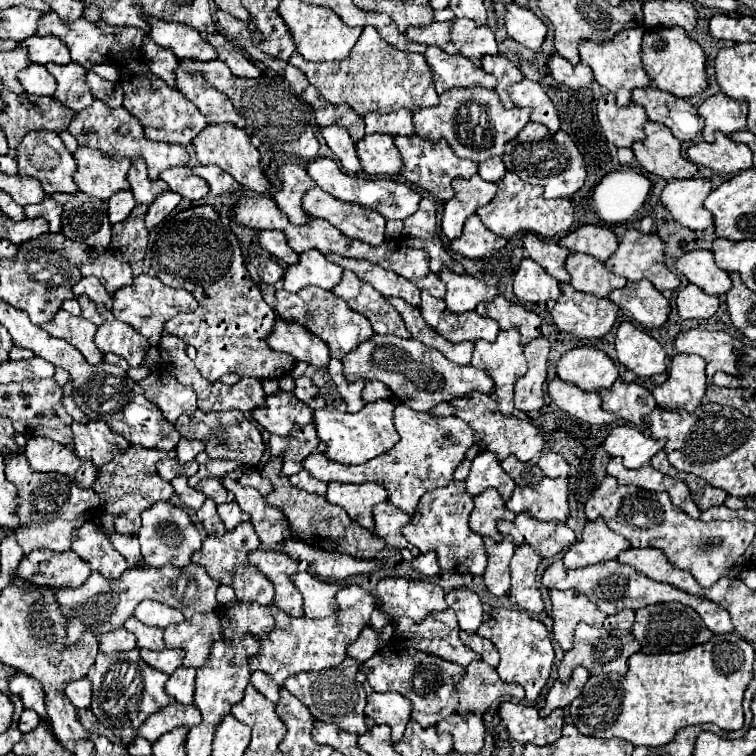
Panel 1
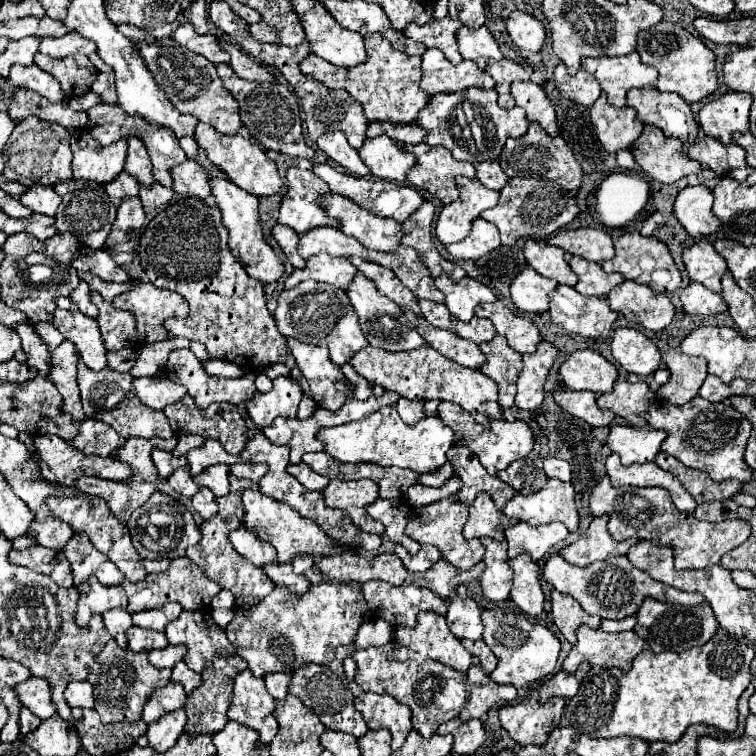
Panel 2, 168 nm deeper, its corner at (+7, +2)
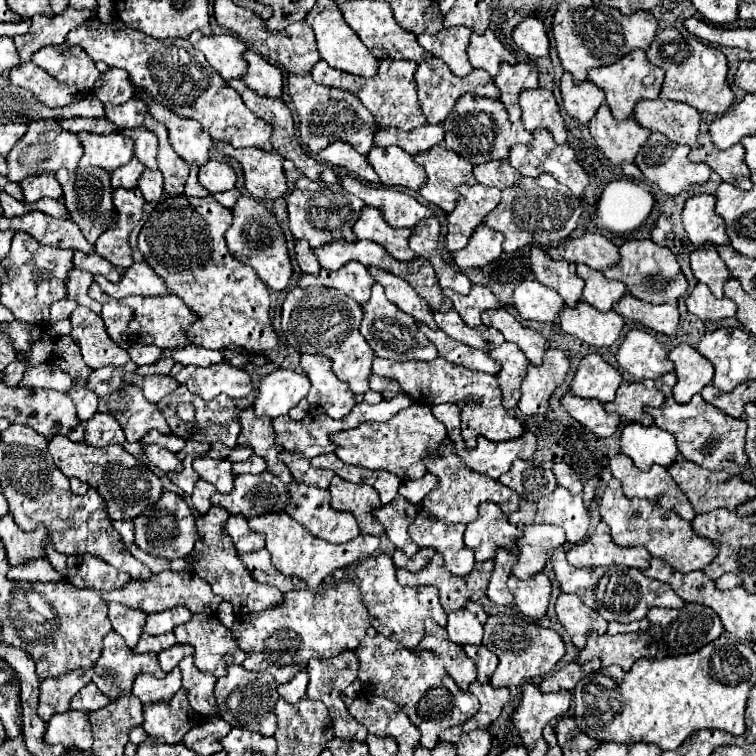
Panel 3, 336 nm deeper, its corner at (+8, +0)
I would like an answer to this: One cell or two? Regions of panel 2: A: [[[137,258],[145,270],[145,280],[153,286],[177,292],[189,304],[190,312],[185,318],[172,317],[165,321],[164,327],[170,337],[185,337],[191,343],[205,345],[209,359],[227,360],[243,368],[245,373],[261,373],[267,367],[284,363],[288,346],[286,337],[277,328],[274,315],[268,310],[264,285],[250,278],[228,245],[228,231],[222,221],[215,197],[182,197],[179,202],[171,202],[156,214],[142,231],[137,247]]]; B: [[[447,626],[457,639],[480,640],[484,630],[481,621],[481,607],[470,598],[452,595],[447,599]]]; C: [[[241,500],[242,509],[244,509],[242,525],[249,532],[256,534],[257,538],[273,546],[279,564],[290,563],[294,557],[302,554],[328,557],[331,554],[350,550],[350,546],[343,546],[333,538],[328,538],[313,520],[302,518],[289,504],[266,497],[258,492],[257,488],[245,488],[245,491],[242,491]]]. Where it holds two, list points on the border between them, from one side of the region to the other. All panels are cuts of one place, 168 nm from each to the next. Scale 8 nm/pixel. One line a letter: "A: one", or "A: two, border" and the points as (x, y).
A: one
B: one
C: one

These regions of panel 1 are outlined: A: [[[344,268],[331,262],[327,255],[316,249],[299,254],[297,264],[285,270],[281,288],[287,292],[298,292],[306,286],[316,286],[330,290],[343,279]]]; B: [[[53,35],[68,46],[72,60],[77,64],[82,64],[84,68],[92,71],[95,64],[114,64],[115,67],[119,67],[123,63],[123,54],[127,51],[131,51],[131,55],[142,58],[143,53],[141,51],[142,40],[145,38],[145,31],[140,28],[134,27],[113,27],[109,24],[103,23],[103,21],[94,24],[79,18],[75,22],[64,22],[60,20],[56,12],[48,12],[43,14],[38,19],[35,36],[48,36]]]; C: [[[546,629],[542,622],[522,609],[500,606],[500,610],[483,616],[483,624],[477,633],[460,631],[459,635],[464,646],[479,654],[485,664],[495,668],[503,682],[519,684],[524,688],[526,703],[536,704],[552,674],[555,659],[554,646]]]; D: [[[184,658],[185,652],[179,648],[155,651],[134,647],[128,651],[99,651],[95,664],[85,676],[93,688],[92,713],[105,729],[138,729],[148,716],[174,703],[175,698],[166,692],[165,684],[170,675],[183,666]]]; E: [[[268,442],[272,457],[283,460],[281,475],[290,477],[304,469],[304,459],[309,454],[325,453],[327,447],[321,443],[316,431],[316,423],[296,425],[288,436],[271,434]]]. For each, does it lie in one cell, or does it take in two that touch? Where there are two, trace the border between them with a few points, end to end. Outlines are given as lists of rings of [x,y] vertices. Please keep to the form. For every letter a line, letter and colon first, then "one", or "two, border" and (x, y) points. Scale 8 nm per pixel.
A: one
B: one
C: two, border (476, 633), (489, 639), (494, 644), (499, 655), (499, 661), (495, 668)
D: two, border (141, 649), (139, 651), (140, 656), (150, 666), (169, 675)
E: one

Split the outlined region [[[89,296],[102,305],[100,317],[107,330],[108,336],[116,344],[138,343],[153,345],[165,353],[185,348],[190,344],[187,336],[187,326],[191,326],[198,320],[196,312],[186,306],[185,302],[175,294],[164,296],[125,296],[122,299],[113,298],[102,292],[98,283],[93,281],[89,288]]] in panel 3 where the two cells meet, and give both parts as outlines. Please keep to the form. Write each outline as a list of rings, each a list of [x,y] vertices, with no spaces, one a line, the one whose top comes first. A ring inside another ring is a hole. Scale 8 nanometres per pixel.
[[[95,281],[90,285],[89,296],[102,305],[99,316],[102,317],[108,336],[116,344],[126,346],[129,336],[128,324],[133,318],[132,308],[121,304],[119,299],[102,292],[99,284]]]
[[[171,293],[164,296],[131,295],[125,296],[119,301],[133,310],[132,321],[128,324],[128,344],[153,345],[153,347],[169,353],[177,348],[185,348],[191,343],[187,336],[187,326],[194,324],[198,320],[198,316],[196,312],[186,306],[179,296]]]

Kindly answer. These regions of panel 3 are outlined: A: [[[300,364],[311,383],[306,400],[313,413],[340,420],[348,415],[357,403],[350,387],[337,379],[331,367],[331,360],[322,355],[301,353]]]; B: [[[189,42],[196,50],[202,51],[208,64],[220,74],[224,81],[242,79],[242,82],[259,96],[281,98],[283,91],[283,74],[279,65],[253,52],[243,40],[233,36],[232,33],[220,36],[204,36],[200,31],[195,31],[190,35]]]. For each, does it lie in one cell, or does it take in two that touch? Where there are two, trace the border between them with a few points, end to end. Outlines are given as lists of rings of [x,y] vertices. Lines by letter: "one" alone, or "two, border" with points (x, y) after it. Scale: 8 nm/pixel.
A: one
B: two, border (249, 49), (243, 54), (247, 61), (247, 67), (242, 78)

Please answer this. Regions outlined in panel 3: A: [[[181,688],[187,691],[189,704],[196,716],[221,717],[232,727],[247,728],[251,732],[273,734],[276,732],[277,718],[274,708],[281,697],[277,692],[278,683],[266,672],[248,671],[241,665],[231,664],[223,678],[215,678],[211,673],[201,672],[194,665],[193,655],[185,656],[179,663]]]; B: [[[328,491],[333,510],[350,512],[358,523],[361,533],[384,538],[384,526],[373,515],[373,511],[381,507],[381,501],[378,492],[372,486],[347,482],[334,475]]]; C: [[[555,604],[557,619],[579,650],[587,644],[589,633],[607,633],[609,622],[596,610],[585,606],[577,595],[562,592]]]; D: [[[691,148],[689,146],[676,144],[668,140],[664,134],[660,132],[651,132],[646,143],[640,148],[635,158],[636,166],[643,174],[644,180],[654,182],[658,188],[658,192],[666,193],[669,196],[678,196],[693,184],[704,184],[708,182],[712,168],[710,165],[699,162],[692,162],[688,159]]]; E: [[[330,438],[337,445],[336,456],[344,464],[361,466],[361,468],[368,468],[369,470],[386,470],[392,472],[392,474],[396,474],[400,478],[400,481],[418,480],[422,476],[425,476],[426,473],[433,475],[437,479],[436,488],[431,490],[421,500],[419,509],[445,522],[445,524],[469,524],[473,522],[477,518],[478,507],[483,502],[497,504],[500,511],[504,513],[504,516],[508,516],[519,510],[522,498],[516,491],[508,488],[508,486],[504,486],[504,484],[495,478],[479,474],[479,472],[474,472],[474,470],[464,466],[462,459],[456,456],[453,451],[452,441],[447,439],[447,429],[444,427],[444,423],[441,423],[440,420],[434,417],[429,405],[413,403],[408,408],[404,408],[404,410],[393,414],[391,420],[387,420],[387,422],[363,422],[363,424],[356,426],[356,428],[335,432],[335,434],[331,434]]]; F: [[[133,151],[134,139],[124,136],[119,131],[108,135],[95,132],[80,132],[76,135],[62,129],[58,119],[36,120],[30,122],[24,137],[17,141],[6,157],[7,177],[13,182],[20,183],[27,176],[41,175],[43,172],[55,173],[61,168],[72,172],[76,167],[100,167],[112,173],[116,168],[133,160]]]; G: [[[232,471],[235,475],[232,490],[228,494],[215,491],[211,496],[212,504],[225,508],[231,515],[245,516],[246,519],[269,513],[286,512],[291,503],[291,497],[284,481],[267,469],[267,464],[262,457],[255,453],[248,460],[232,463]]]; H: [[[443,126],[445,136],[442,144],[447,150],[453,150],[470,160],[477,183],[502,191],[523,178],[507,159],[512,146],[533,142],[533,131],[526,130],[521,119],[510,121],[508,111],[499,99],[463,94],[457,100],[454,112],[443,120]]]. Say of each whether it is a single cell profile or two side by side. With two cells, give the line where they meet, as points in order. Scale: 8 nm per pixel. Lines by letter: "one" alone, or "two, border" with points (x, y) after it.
A: two, border (217, 679), (213, 687), (213, 697), (219, 716)
B: one
C: one
D: one
E: two, border (446, 439), (433, 451), (429, 450), (422, 457), (427, 472)
F: two, border (78, 135), (80, 146), (83, 149), (78, 161), (79, 166)
G: two, border (266, 469), (258, 474), (240, 473), (235, 475)
H: two, border (506, 160), (491, 159), (473, 165)

